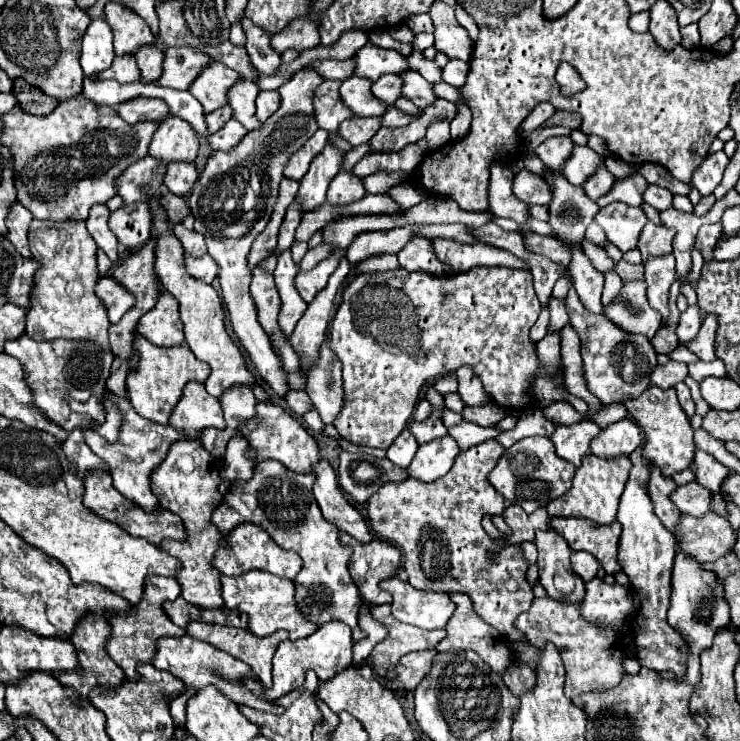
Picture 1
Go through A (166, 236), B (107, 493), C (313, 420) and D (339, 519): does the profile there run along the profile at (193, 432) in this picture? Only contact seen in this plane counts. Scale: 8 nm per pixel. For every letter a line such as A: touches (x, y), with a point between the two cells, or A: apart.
A: touches (208, 391)
B: apart
C: apart
D: apart

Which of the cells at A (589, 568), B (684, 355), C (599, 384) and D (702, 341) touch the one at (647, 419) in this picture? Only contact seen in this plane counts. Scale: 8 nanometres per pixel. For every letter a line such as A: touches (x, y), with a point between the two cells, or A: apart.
A: apart
B: apart
C: touches (636, 396)
D: apart

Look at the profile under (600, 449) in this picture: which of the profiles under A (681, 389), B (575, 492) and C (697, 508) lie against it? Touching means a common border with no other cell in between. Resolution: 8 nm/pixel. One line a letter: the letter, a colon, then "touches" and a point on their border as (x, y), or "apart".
A: apart
B: touches (607, 457)
C: apart

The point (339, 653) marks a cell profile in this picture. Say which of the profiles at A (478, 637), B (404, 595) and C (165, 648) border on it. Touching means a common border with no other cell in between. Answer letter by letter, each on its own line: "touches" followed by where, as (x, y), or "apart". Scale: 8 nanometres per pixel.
A: apart
B: apart
C: touches (252, 691)

